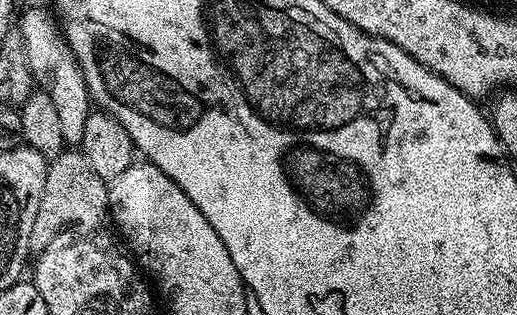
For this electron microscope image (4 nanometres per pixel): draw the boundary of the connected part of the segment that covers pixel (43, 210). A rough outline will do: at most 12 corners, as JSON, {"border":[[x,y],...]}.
{"border":[[80,150],[47,166],[30,234],[48,250],[67,227],[97,228],[108,184]]}

